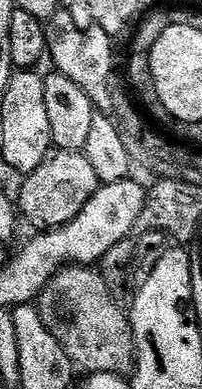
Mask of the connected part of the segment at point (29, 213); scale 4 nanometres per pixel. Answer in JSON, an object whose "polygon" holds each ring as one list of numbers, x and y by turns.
{"polygon":[[83,153,53,154,21,182,24,184,20,187,20,201,18,200,19,218,24,218,36,233,56,231,66,226,74,221,74,217,78,217,78,213,82,213,86,201,90,201,95,193,98,186,96,171,97,168]]}

